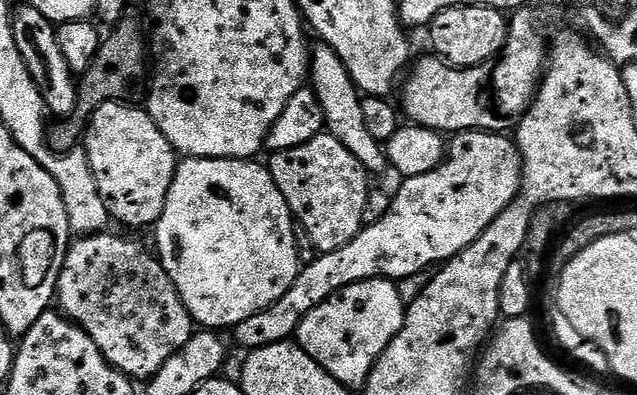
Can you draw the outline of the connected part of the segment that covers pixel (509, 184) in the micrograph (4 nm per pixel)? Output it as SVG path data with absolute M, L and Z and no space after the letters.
M464 130L450 139L443 161L433 172L404 178L398 184L399 191L391 194L389 212L385 212L377 224L364 226L349 244L310 259L281 300L233 327L240 351L260 350L288 341L298 331L305 315L341 288L374 278L400 280L438 268L456 258L519 197L523 158L514 137L506 133Z

